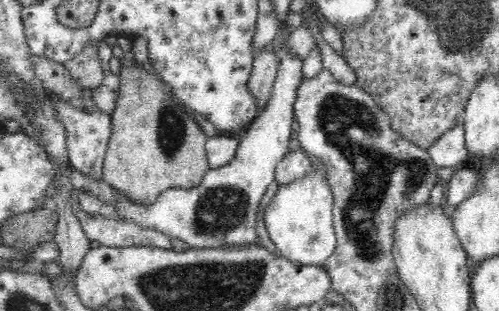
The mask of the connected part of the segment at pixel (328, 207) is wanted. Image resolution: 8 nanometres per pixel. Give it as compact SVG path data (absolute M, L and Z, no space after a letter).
M313 167L304 177L286 185L279 185L278 192L262 211L262 221L278 253L300 265L324 267L334 254L337 245L333 225L334 199L325 177Z

